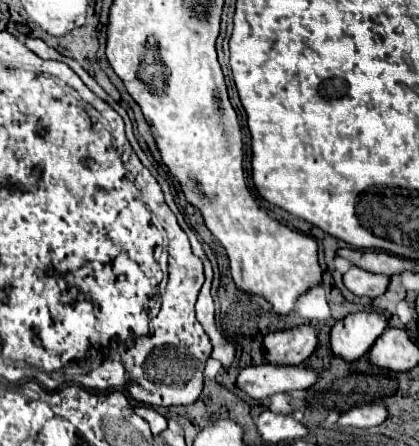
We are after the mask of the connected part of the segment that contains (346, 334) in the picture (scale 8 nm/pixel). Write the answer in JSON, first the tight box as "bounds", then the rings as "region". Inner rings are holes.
{"bounds":[331,311,389,361],"region":[[[357,311],[341,319],[331,331],[331,349],[345,361],[357,361],[389,327],[389,317],[381,311]]]}

